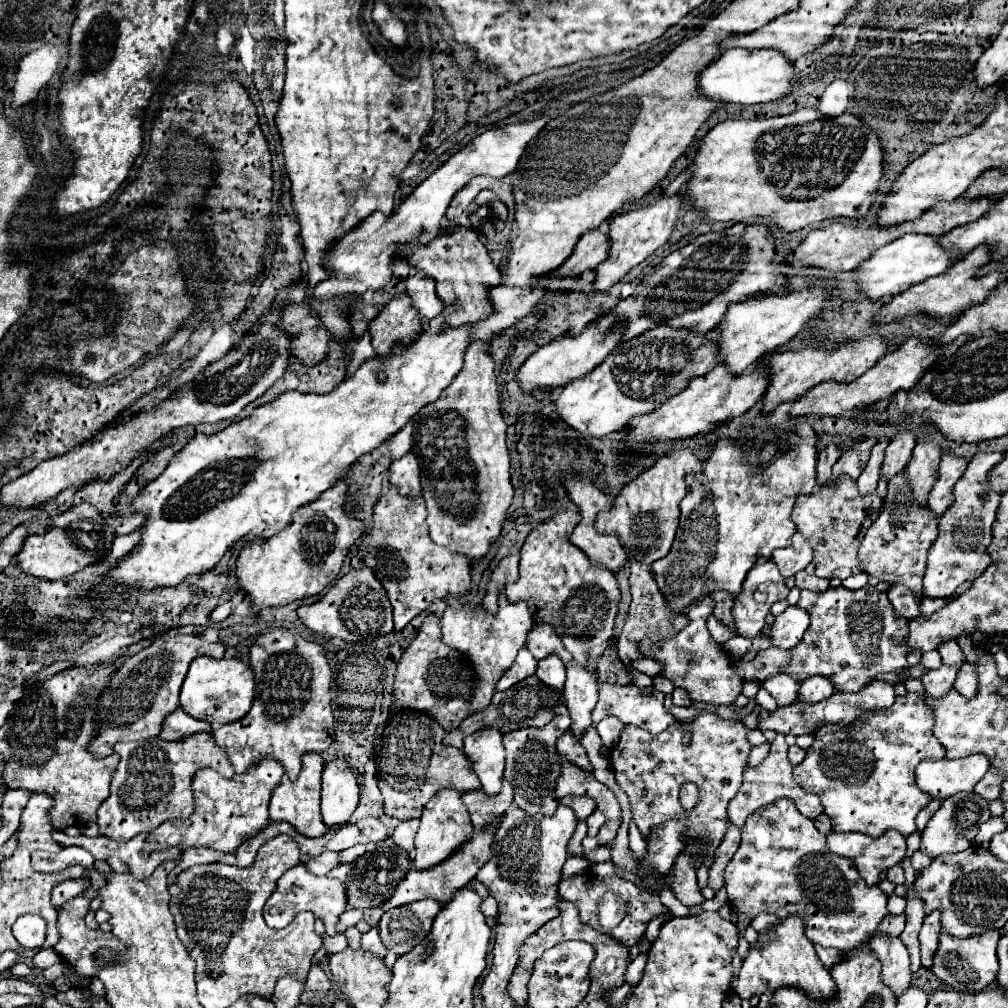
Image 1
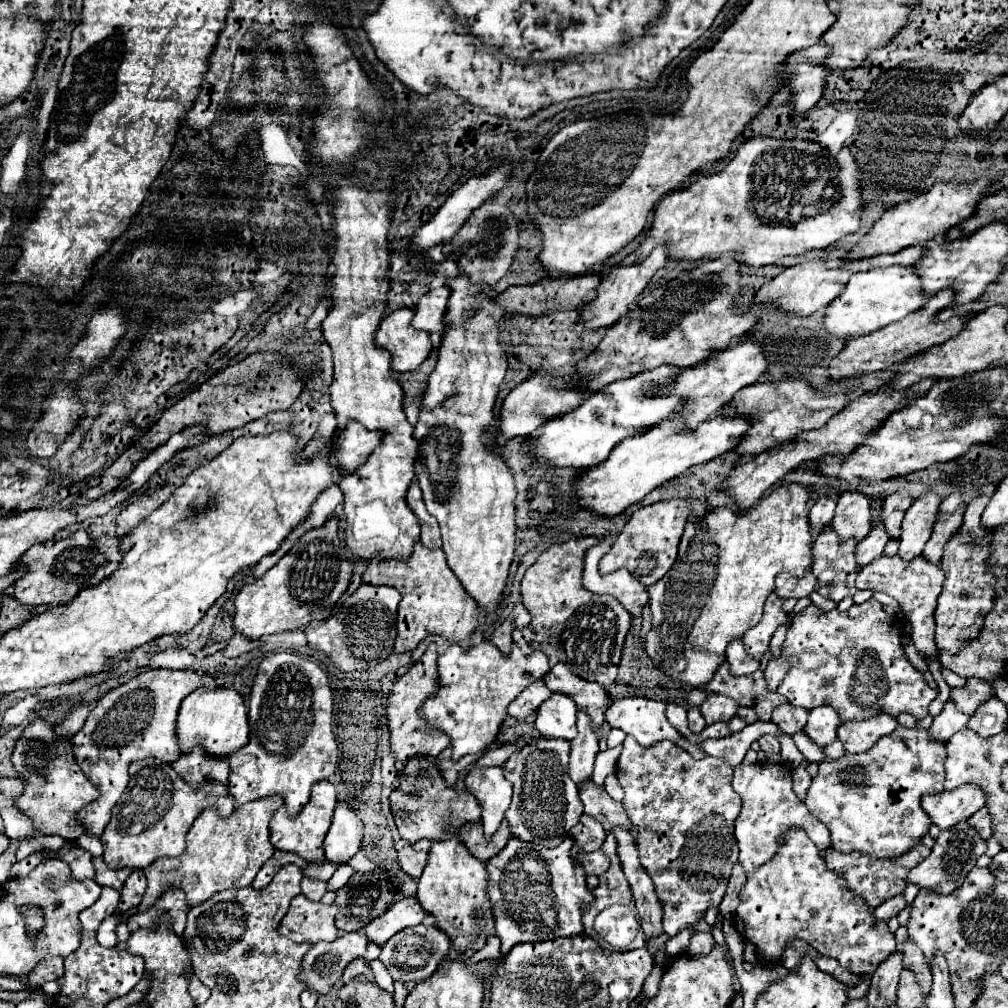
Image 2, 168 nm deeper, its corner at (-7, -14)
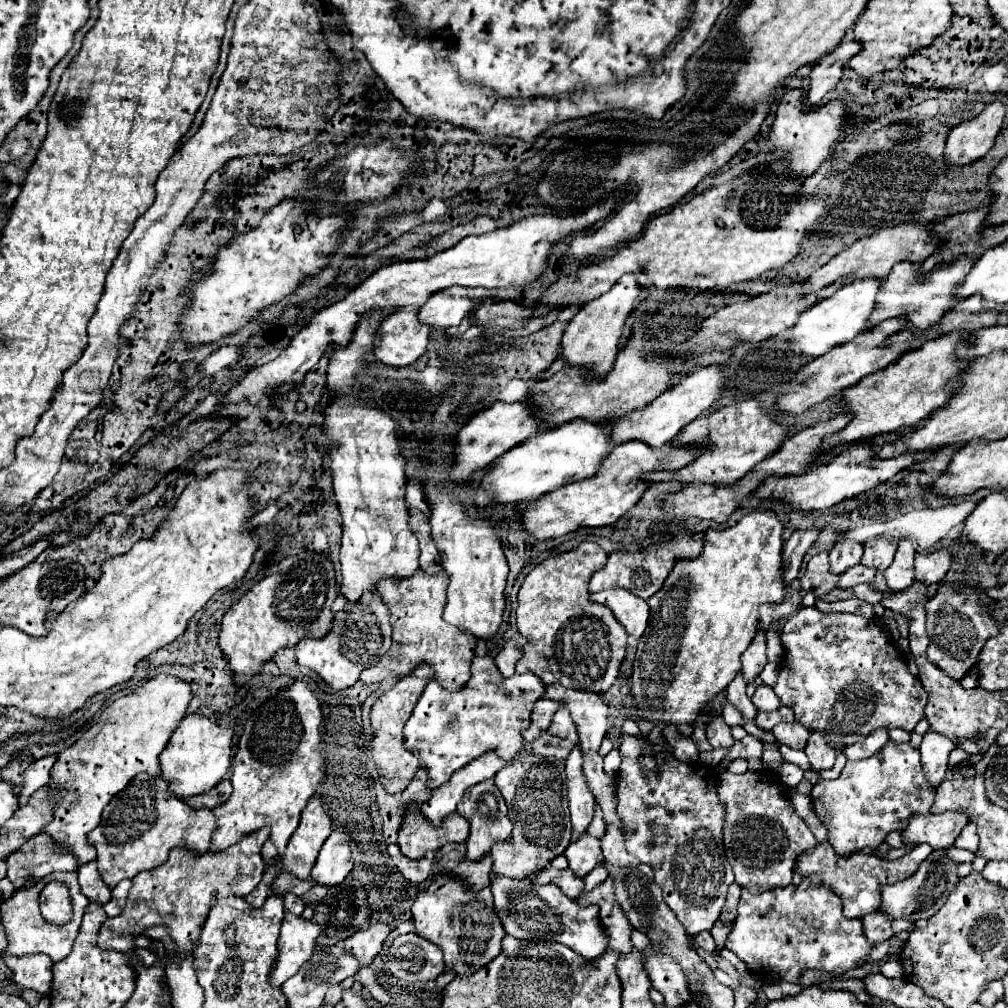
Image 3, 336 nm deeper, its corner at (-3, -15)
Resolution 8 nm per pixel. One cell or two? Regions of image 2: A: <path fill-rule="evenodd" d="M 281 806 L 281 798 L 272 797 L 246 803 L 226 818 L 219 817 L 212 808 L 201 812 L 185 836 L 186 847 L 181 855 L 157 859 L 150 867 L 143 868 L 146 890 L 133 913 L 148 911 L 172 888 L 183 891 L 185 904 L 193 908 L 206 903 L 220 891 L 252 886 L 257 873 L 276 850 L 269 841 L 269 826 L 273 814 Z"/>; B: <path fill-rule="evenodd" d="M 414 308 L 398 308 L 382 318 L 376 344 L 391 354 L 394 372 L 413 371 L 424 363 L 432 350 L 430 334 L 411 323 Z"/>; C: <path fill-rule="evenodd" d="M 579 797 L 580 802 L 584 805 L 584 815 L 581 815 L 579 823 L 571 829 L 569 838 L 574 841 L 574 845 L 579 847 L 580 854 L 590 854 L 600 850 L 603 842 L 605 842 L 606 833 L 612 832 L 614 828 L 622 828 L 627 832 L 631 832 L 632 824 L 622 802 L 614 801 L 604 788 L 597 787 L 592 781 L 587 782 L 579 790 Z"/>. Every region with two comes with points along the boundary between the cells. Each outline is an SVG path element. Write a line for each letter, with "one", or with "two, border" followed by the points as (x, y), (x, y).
A: one
B: one
C: two, border (584, 814), (591, 816), (606, 832)

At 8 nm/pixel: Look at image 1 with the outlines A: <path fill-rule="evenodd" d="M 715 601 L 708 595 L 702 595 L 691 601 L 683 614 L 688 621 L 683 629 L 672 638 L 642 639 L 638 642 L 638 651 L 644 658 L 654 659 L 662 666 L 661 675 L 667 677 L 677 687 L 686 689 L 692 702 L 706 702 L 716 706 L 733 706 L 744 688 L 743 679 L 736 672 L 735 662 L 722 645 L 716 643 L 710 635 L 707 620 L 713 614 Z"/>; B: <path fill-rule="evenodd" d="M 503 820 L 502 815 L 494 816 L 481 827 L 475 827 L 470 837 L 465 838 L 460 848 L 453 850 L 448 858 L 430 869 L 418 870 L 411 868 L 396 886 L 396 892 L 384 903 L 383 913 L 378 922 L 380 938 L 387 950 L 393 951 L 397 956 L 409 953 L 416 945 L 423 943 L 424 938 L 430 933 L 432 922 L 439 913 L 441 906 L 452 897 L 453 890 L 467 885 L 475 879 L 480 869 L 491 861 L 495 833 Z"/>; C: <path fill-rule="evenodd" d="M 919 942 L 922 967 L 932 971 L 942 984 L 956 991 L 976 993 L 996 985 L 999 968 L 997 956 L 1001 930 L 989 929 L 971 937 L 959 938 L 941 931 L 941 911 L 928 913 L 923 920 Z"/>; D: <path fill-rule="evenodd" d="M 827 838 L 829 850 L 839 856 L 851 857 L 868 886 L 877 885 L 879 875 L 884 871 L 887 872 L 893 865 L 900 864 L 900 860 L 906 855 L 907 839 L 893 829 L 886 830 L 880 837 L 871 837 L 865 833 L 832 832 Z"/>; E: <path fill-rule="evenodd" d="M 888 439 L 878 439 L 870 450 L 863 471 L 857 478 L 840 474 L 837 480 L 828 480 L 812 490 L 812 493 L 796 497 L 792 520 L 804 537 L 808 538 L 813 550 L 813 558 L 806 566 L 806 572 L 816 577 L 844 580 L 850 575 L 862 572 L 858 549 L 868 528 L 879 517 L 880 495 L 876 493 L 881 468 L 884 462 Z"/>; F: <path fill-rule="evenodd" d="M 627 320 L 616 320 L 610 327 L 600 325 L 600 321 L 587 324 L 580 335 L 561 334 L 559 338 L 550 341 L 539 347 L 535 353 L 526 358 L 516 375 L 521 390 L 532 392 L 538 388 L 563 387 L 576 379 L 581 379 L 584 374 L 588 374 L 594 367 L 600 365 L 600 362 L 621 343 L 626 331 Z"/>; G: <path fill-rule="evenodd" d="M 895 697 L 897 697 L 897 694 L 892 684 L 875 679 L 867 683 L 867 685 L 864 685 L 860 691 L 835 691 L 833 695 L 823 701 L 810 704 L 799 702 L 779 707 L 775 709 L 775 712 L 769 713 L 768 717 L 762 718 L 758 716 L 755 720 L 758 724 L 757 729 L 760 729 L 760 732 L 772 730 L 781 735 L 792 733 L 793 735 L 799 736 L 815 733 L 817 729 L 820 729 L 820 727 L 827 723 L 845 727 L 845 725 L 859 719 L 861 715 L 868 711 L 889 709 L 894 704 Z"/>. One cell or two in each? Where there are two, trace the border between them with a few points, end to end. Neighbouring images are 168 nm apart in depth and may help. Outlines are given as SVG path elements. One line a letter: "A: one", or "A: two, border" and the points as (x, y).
A: one
B: two, border (441, 905), (434, 898), (425, 897), (412, 902), (394, 905), (385, 910)
C: two, border (941, 931), (937, 936), (937, 944), (931, 956), (929, 968)
D: one
E: two, border (857, 478), (857, 488), (861, 493), (875, 492)
F: one
G: one

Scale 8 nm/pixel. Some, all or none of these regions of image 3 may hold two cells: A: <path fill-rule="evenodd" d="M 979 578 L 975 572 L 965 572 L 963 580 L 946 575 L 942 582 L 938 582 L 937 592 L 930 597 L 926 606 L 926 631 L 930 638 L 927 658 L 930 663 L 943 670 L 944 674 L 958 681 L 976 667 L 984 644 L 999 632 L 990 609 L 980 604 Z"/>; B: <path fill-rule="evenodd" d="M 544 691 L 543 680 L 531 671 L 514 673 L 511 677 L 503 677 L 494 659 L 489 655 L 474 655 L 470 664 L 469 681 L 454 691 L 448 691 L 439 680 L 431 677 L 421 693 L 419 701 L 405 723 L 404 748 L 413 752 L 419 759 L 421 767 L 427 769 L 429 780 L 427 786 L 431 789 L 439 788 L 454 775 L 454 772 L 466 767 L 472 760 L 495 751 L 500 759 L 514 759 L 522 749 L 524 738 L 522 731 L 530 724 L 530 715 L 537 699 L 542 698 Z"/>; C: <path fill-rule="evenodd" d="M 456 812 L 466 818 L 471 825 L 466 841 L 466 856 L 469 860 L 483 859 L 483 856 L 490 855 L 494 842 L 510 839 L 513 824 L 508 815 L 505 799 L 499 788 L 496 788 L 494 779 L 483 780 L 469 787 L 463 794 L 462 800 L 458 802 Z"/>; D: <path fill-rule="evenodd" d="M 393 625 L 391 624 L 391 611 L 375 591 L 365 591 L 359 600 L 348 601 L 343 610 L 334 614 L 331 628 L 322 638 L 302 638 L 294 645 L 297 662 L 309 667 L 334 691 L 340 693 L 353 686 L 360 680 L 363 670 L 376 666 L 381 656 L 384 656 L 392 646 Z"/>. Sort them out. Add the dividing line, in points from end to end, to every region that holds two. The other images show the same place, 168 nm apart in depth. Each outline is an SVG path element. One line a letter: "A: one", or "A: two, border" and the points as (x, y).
A: one
B: one
C: one
D: one

